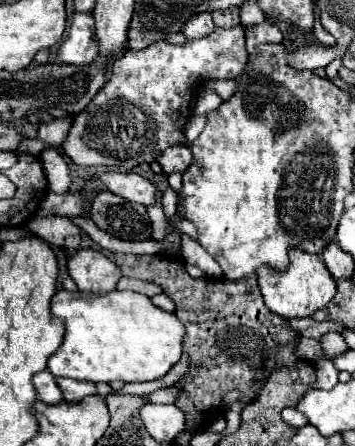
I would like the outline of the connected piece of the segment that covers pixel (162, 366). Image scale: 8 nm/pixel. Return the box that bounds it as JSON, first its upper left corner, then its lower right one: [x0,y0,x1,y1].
[48,289,184,381]

